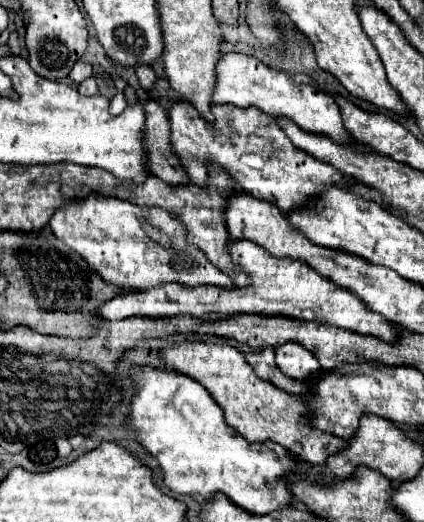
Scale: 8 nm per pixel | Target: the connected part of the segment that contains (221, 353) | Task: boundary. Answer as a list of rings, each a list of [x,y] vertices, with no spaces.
[[[184,341],[168,346],[159,353],[168,366],[200,382],[214,396],[214,400],[218,400],[220,408],[224,410],[226,422],[242,432],[242,436],[250,442],[262,442],[270,438],[272,442],[282,444],[292,454],[300,456],[304,462],[318,466],[324,466],[326,456],[332,456],[332,452],[346,450],[346,440],[312,428],[310,408],[306,408],[306,402],[302,402],[302,398],[292,396],[258,378],[252,366],[238,352],[238,348],[230,344],[212,346],[204,342]]]

